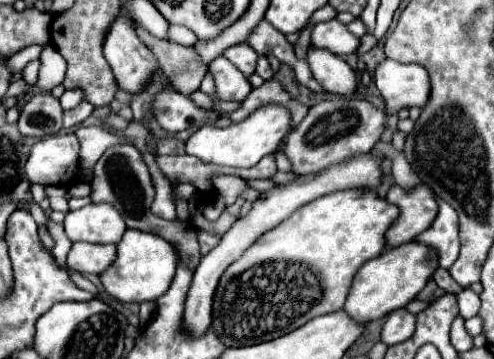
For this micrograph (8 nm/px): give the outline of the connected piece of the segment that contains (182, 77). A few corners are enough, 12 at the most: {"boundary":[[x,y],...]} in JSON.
{"boundary":[[137,23],[139,39],[155,53],[177,91],[199,89],[207,67],[193,47],[157,39]]}

